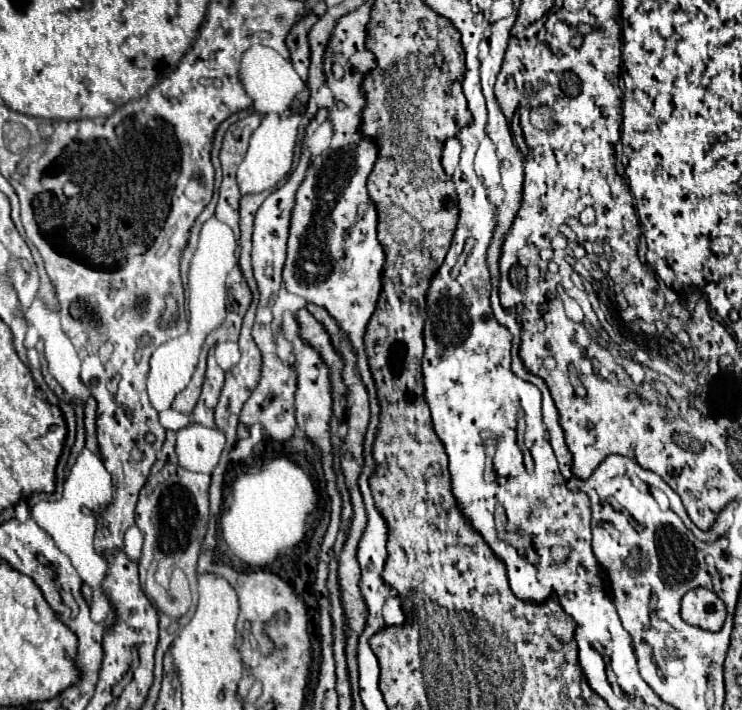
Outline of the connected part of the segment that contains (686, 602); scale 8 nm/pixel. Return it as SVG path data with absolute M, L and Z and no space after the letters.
M692 589L682 599L682 619L688 625L696 625L704 631L720 631L726 619L724 601L708 589Z

